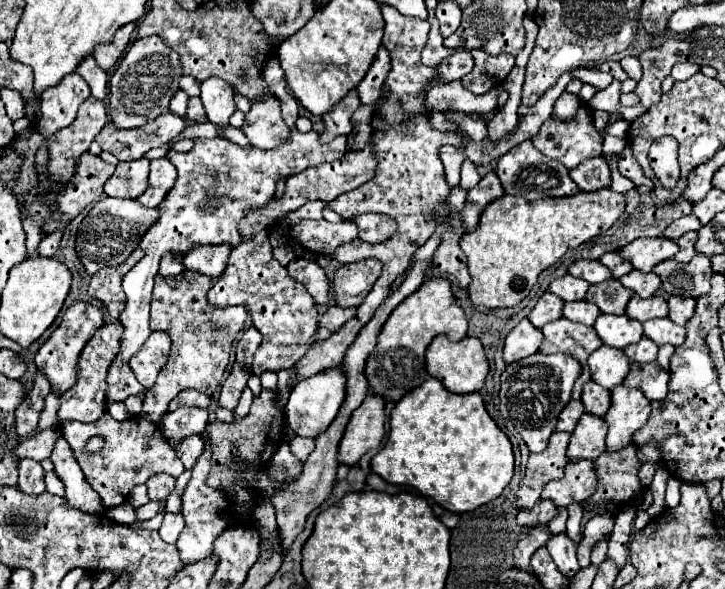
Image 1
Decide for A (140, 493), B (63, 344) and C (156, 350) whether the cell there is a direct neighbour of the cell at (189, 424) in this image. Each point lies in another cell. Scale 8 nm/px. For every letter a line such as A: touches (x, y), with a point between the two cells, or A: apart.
A: apart
B: apart
C: apart

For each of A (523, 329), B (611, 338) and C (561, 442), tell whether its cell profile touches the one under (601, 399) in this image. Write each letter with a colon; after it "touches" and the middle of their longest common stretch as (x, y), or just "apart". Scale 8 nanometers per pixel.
A: apart
B: apart
C: apart

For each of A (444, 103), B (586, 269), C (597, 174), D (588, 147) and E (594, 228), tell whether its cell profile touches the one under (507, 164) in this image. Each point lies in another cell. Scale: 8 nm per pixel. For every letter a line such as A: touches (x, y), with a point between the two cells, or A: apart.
A: apart
B: apart
C: touches (573, 181)
D: touches (547, 156)
E: touches (541, 198)

